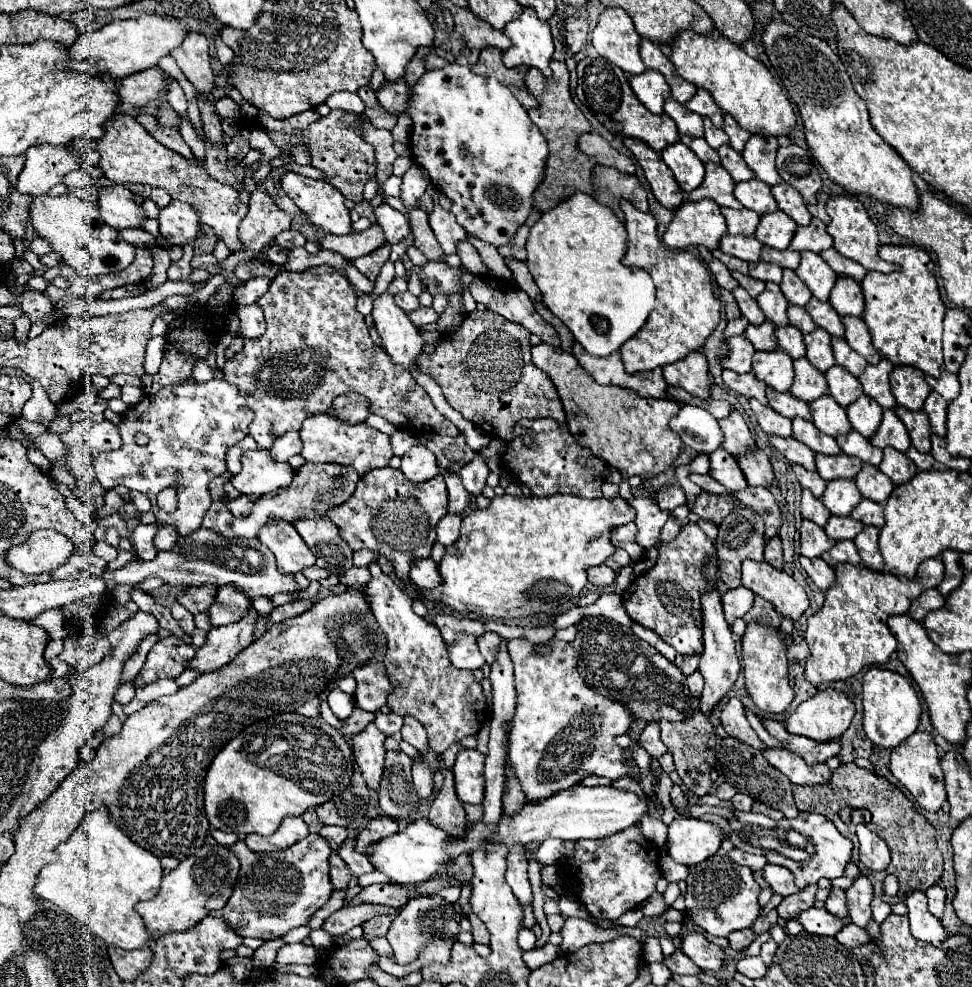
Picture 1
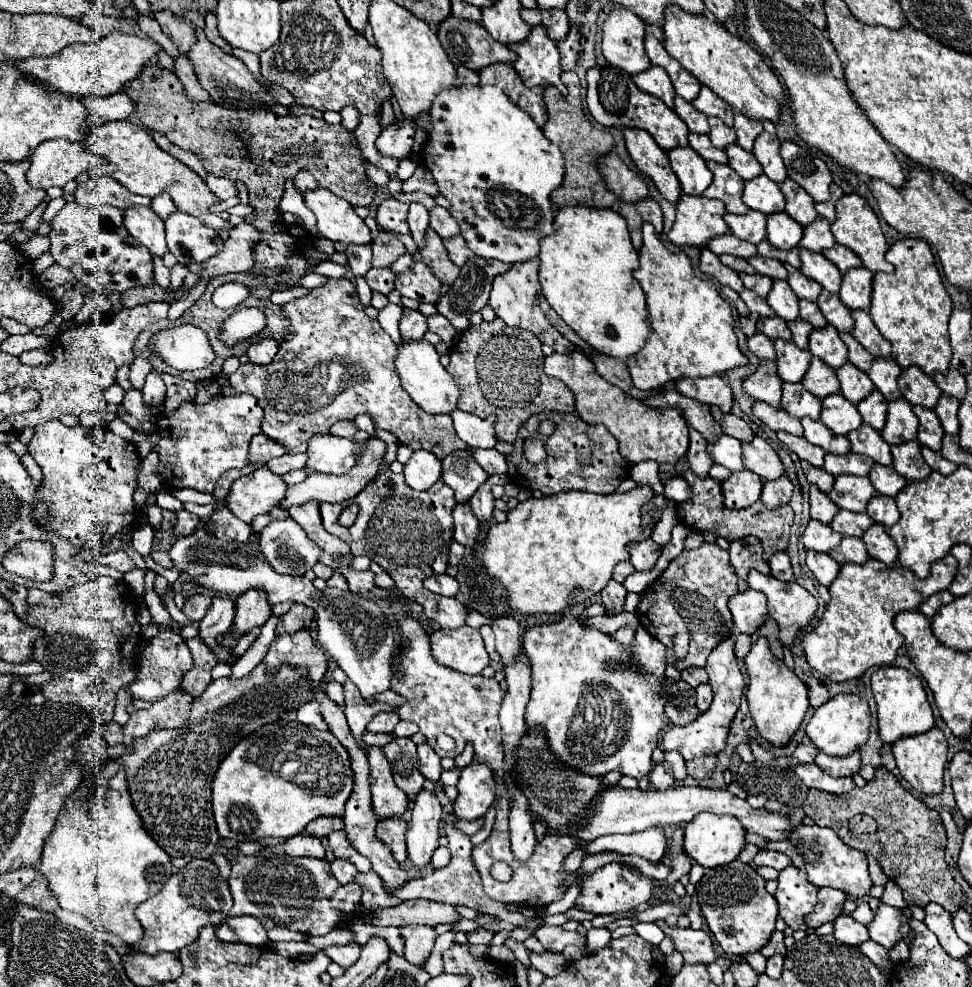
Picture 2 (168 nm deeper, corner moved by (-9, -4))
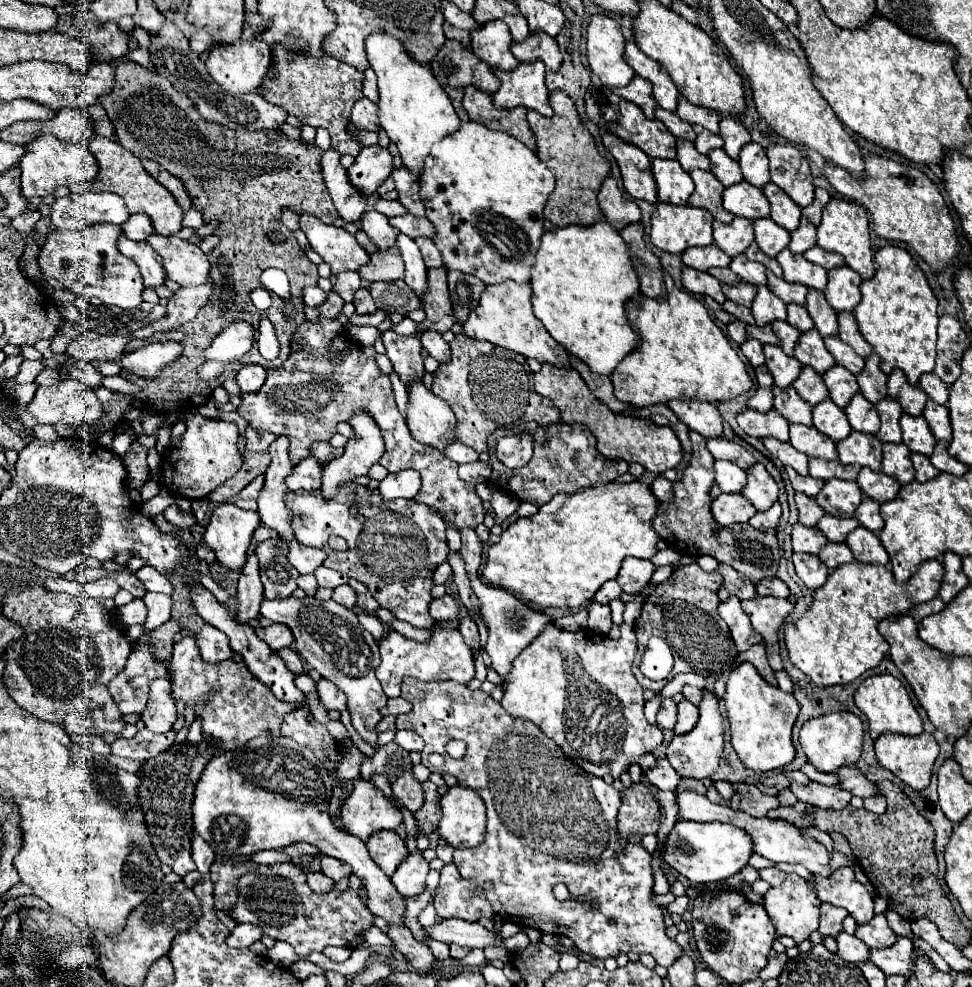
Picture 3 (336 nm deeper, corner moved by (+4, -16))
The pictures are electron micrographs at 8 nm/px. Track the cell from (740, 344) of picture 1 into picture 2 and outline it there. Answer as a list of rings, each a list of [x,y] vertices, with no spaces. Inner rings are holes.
[[[757,332],[749,338],[749,350],[757,354],[759,360],[775,360],[775,348],[773,348],[773,340],[767,338],[765,334]]]

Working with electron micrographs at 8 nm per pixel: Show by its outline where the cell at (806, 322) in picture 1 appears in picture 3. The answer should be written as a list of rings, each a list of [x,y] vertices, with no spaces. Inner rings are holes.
[[[788,304],[788,324],[798,328],[800,332],[808,332],[814,328],[814,322],[812,322],[810,314],[806,312],[806,308],[798,306],[798,304]]]

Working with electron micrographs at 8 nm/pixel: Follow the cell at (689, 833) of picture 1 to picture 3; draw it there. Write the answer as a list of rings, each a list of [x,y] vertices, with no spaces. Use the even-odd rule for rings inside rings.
[[[678,820],[668,834],[664,860],[676,872],[686,876],[692,884],[710,884],[710,882],[724,882],[732,874],[740,872],[748,864],[752,852],[754,852],[752,838],[744,830],[732,824],[722,822],[700,824],[700,822]]]

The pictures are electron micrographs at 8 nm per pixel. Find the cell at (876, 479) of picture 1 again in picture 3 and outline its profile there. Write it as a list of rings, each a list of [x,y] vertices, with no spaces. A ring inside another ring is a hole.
[[[862,468],[856,482],[858,482],[860,490],[864,492],[864,496],[868,496],[876,502],[894,500],[900,490],[900,484],[894,478],[882,474],[882,472],[872,472],[870,468]]]

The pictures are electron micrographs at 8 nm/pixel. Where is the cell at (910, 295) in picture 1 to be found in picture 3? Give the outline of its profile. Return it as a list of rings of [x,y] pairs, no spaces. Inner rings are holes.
[[[884,246],[876,252],[874,258],[876,258],[876,274],[872,280],[860,284],[862,300],[854,310],[854,318],[858,322],[862,336],[868,340],[868,344],[872,344],[872,348],[880,356],[880,368],[886,374],[890,374],[894,368],[900,368],[908,376],[910,384],[918,384],[922,374],[934,370],[934,358],[937,356],[938,300],[932,294],[924,272],[916,266],[916,262],[904,248]]]

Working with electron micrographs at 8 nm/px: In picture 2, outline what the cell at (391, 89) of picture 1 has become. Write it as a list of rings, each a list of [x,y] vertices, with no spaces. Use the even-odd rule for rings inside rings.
[[[409,120],[395,122],[393,126],[389,126],[381,132],[381,136],[375,142],[375,148],[383,156],[403,160],[411,154],[413,136],[415,136],[415,126],[411,126]]]

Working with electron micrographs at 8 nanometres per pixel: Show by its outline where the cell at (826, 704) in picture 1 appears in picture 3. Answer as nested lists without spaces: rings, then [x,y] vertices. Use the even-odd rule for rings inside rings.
[[[832,712],[824,716],[816,716],[816,720],[808,720],[800,728],[800,746],[808,758],[808,762],[820,772],[836,772],[842,766],[854,764],[862,754],[862,736],[864,728],[856,714],[852,712]]]

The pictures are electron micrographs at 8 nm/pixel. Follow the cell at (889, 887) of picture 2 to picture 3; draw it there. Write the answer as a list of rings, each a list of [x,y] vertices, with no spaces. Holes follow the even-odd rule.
[[[886,910],[886,918],[888,918],[888,924],[890,924],[890,928],[896,932],[896,934],[900,934],[900,936],[912,936],[912,932],[910,932],[910,922],[908,920],[904,920],[904,918],[900,918],[896,912],[892,912],[892,910]]]

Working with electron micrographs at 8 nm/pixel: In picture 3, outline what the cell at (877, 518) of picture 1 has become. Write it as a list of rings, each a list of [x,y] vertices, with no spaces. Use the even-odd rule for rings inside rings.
[[[864,498],[862,504],[854,512],[854,518],[860,522],[860,526],[872,530],[874,534],[880,534],[884,528],[884,520],[880,516],[880,504],[876,500]]]

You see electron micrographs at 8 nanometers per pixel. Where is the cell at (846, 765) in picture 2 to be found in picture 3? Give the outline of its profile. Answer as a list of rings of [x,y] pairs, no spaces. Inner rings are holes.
[[[844,766],[844,768],[836,770],[836,776],[838,776],[838,786],[846,788],[854,796],[868,798],[868,796],[878,794],[876,786],[864,774],[860,774],[854,766]]]

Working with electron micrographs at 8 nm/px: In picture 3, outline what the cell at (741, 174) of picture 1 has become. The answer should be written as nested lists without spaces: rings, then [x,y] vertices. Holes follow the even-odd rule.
[[[722,148],[712,150],[712,152],[708,154],[708,158],[710,158],[710,164],[712,164],[710,172],[712,172],[726,188],[744,180],[744,178],[742,178],[740,164],[738,164],[736,160],[732,160]]]

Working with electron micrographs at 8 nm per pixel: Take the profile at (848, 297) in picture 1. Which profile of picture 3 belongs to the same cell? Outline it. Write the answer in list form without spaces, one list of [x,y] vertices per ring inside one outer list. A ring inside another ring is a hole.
[[[848,266],[834,268],[828,272],[828,286],[826,286],[826,300],[836,312],[852,312],[860,302],[860,274]]]

